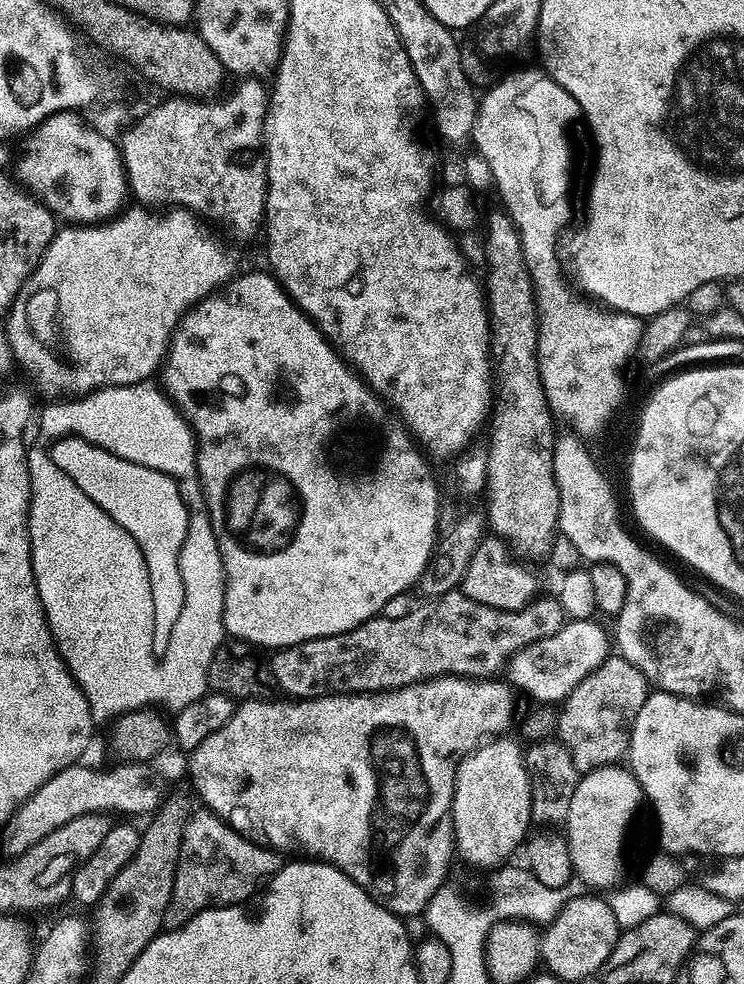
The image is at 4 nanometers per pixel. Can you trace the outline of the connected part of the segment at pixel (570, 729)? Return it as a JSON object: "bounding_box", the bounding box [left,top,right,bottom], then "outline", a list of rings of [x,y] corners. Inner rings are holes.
{"bounding_box":[558,654,650,774],"outline":[[[619,654],[609,655],[574,690],[559,709],[558,739],[574,758],[574,766],[581,774],[604,768],[625,759],[632,723],[646,702],[650,685],[648,680],[629,661]]]}

